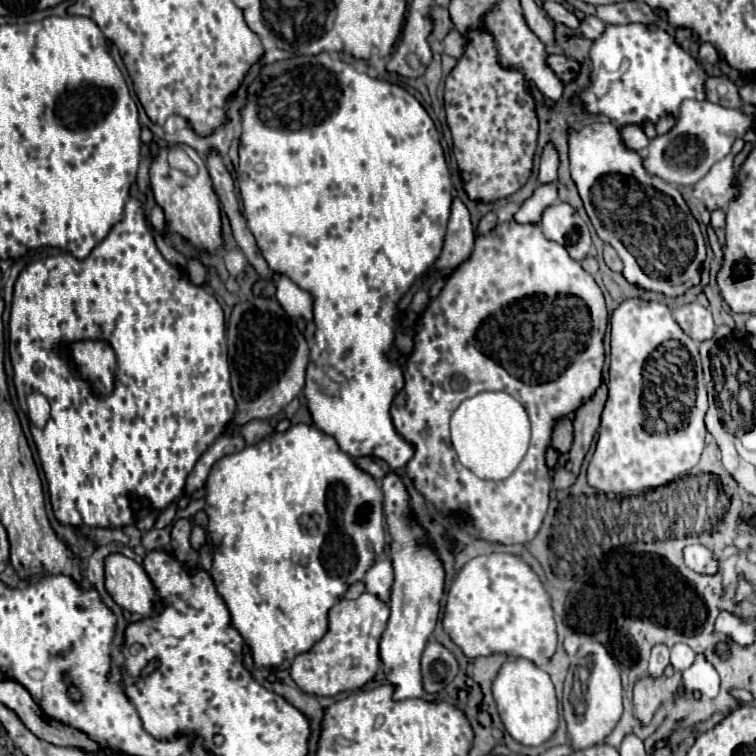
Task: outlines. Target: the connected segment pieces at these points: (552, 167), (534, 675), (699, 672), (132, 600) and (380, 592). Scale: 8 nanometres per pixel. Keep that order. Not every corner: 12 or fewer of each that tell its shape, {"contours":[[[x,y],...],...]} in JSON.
{"contours":[[[552,145],[544,147],[538,185],[556,181],[558,153]],[[526,659],[502,665],[494,701],[526,747],[558,729],[548,673]],[[696,655],[696,663],[682,671],[684,695],[694,691],[718,695],[718,673]],[[106,559],[106,589],[122,609],[154,613],[156,589],[136,561]],[[378,559],[368,569],[368,593],[390,603],[392,563]]]}

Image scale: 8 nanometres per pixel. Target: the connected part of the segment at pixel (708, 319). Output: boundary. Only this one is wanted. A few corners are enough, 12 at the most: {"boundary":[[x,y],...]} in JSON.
{"boundary":[[700,303],[674,309],[674,319],[694,341],[714,335],[710,309]]}

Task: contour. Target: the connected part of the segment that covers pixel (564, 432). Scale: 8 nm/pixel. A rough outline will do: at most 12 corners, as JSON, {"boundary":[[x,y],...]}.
{"boundary":[[564,417],[552,433],[552,447],[566,453],[572,445],[572,421]]}

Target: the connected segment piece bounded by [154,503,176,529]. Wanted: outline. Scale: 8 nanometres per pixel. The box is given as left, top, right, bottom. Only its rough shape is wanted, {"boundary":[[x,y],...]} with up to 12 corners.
{"boundary":[[176,503],[164,509],[156,519],[156,529],[170,525],[176,513]]}

